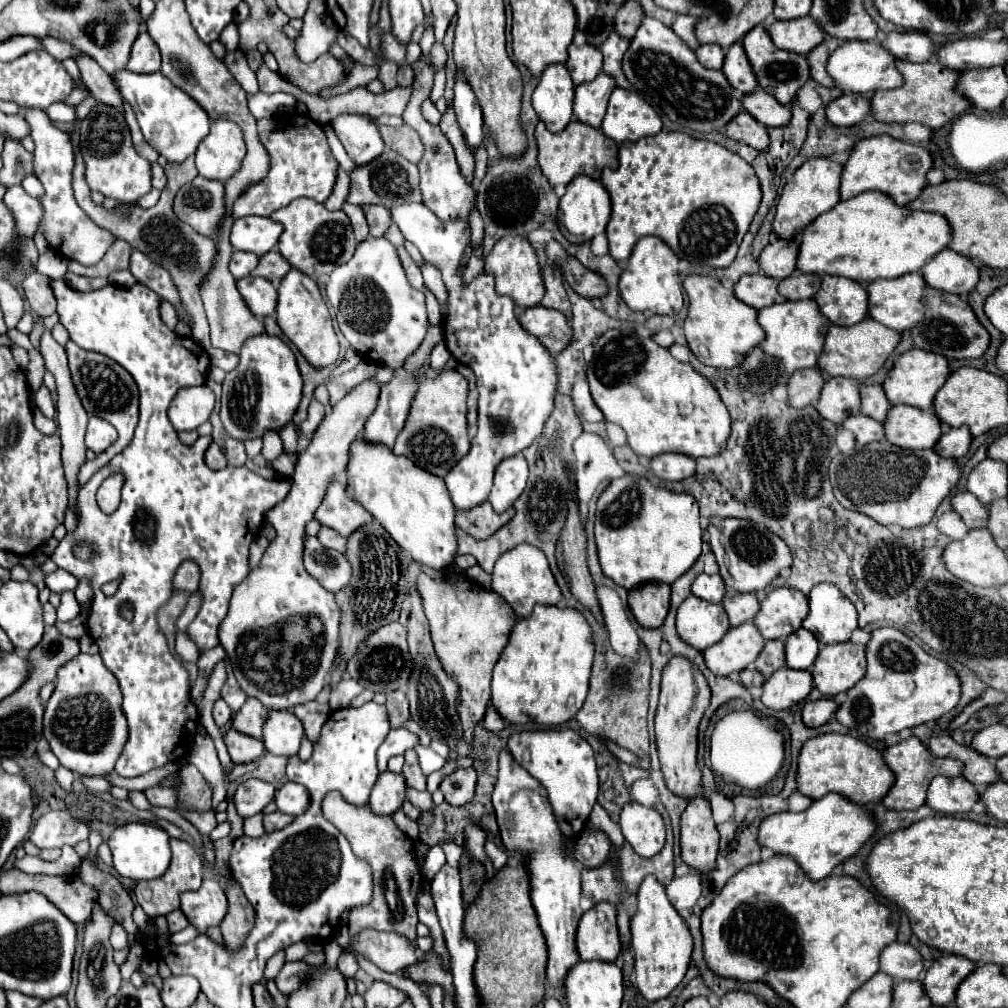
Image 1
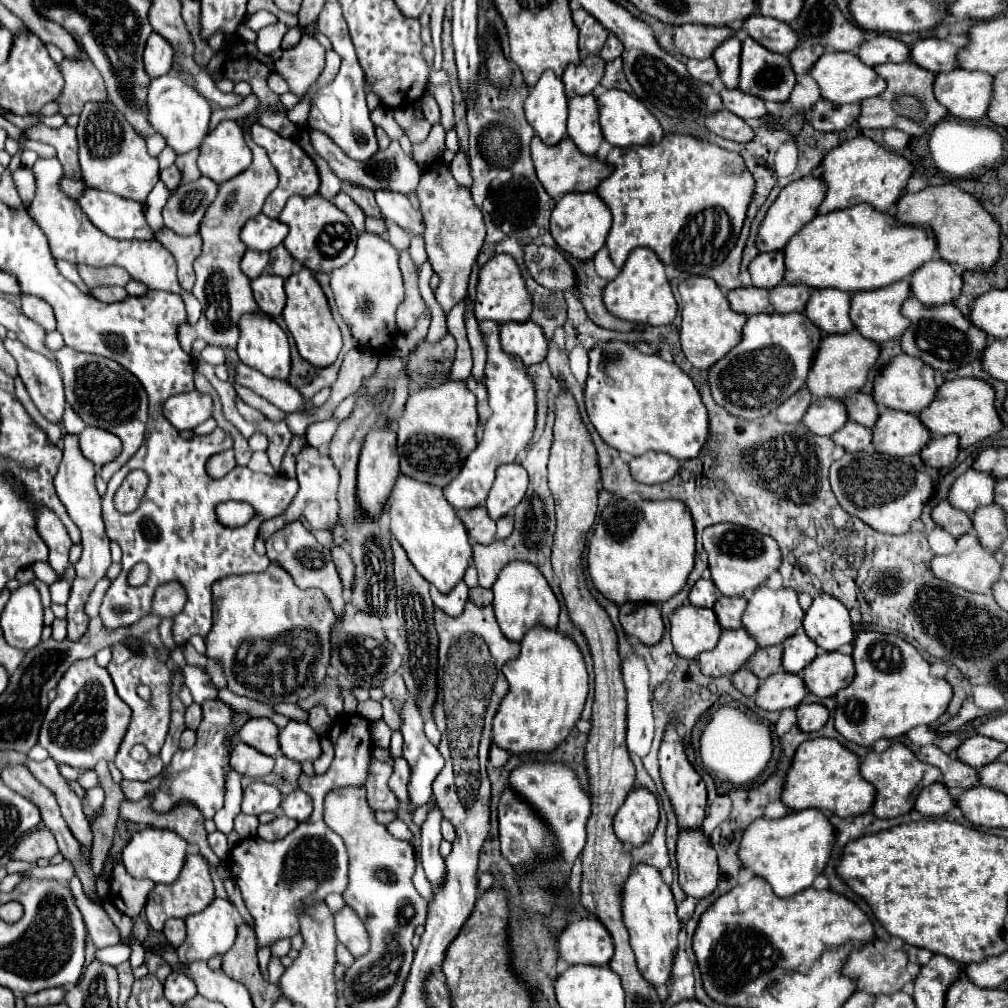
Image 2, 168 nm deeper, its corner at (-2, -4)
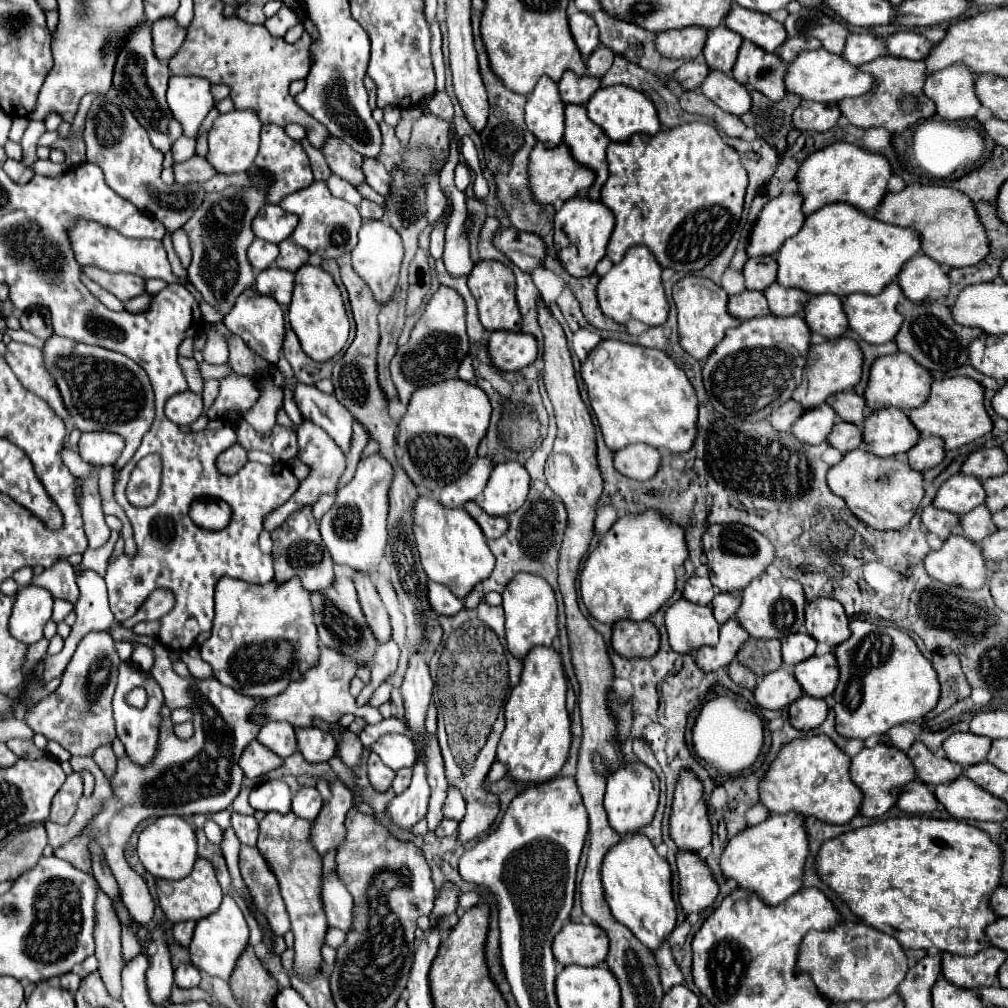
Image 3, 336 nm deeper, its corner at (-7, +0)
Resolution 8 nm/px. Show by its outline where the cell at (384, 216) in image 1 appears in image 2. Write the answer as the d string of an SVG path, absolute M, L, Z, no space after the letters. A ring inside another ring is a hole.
M345 184L343 190L359 204L359 208L361 208L367 216L381 218L381 210L379 210L379 206L377 206L377 202L375 202L375 198L373 198L373 190L365 190L363 186L349 186L349 184Z

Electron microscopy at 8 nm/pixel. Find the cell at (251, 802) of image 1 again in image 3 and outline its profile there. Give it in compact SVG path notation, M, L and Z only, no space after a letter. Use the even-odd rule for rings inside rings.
M282 780L262 782L250 792L250 806L254 810L264 810L264 812L276 810L280 814L286 814L290 812L290 800L292 800L290 788Z

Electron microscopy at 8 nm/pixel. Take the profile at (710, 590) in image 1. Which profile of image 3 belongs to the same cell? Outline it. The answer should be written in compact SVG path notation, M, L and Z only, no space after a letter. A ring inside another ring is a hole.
M692 576L684 586L684 598L694 604L704 604L704 606L710 604L714 598L714 586L712 586L710 578Z

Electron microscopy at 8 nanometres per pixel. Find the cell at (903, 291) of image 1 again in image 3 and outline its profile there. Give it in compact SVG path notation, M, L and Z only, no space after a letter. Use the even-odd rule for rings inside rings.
M890 282L880 294L850 294L844 298L844 310L850 328L868 344L886 344L894 340L902 326L902 314L896 310L902 298L898 282Z

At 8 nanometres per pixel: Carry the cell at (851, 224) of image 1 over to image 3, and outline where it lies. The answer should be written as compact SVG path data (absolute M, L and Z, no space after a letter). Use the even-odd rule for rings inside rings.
M830 204L806 216L802 230L788 238L778 252L778 282L790 288L802 288L808 294L848 296L854 292L878 294L896 276L902 266L920 254L918 232L876 220L850 204Z

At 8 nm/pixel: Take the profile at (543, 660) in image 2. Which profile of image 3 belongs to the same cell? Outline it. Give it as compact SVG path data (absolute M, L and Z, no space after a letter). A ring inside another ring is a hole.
M534 646L524 658L520 684L506 702L506 728L498 742L498 760L508 766L508 776L516 782L546 782L564 766L572 740L566 692L562 654L552 646Z

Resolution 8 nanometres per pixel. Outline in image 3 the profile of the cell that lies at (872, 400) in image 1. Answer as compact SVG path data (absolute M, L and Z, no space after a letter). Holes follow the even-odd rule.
M846 390L842 394L834 394L834 398L826 400L830 406L834 406L836 414L844 420L844 422L852 422L858 428L864 426L864 420L868 416L868 406L864 396L856 394L854 390Z

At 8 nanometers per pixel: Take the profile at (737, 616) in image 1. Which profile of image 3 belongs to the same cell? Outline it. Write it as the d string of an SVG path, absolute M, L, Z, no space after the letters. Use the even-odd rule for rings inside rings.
M720 592L712 600L712 610L714 610L714 616L716 616L716 620L720 624L724 624L726 620L734 618L738 606L740 606L740 596L730 594L730 592Z

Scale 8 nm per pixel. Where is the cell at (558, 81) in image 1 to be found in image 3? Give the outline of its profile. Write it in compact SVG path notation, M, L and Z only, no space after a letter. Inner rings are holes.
M542 76L526 102L526 126L548 148L564 140L564 102L558 94L558 84Z

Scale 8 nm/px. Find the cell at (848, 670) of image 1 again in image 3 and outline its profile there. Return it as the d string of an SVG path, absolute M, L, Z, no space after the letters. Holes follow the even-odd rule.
M828 652L824 656L812 656L796 666L794 676L808 696L826 698L838 686L838 660L834 658L834 652Z

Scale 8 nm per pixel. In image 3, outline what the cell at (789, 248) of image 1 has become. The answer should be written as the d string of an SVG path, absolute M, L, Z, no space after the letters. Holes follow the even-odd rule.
M774 256L748 258L742 272L746 276L746 288L764 292L778 276L778 262Z

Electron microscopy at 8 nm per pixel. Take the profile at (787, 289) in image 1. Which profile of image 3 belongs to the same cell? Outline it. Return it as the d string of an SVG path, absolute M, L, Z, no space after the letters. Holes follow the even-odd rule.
M774 282L770 288L764 290L770 310L776 316L794 316L794 314L802 314L806 302L808 302L808 294L800 288L786 288L786 286L778 286L778 282Z

